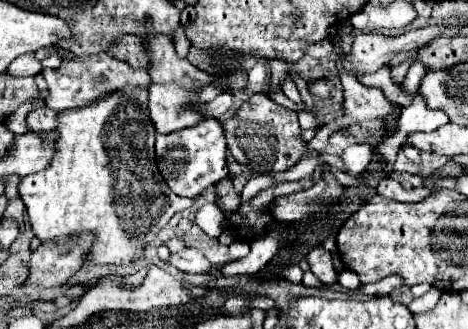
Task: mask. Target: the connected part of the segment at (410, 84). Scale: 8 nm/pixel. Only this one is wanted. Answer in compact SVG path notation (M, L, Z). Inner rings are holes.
M421 63L412 64L401 84L402 90L407 94L416 94L425 73L426 70Z

